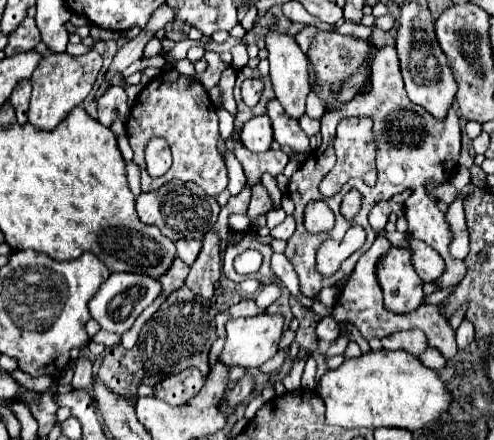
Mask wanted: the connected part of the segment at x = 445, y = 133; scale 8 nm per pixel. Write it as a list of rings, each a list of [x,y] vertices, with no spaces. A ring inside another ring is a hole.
[[[385,46],[377,52],[375,62],[373,62],[373,74],[371,74],[371,92],[367,92],[365,96],[355,96],[355,100],[341,105],[339,110],[335,112],[327,112],[321,119],[320,133],[323,134],[323,144],[321,144],[321,152],[313,152],[311,156],[307,156],[307,160],[303,162],[303,166],[291,176],[289,180],[289,196],[295,202],[295,222],[297,222],[297,230],[291,236],[285,256],[291,260],[291,264],[295,266],[295,272],[299,274],[301,280],[301,290],[305,296],[313,298],[321,288],[325,286],[335,286],[337,280],[345,278],[347,274],[351,274],[355,262],[359,260],[359,256],[363,252],[367,252],[375,240],[375,232],[371,230],[371,226],[367,224],[367,214],[369,210],[381,200],[389,200],[391,196],[399,194],[399,192],[407,192],[407,200],[405,200],[405,217],[409,222],[409,236],[415,236],[423,242],[427,242],[431,248],[435,248],[439,252],[439,256],[445,260],[445,272],[443,276],[439,276],[439,280],[435,280],[437,288],[449,288],[455,286],[463,280],[465,276],[465,264],[461,260],[453,260],[449,256],[449,242],[451,242],[451,232],[449,226],[445,222],[443,212],[439,212],[435,208],[435,200],[431,200],[425,194],[425,182],[427,178],[433,178],[435,182],[447,182],[451,178],[453,168],[457,166],[459,160],[459,152],[461,152],[461,128],[459,128],[459,116],[455,112],[455,108],[449,108],[447,116],[443,120],[435,120],[435,116],[427,116],[427,112],[423,112],[423,108],[413,106],[407,100],[405,88],[403,88],[403,80],[401,80],[401,72],[399,72],[399,60],[395,54],[393,46]],[[351,116],[369,116],[375,122],[375,146],[377,146],[377,170],[379,170],[379,178],[377,184],[373,188],[369,188],[367,184],[363,186],[355,186],[365,202],[361,206],[361,212],[357,214],[357,218],[353,218],[351,222],[345,220],[339,212],[339,204],[345,196],[345,192],[351,186],[343,186],[341,192],[337,192],[331,198],[325,198],[319,192],[319,182],[333,170],[335,166],[335,150],[333,150],[333,140],[335,140],[335,128],[337,124],[344,118],[351,118]],[[311,200],[325,200],[331,210],[335,212],[335,228],[327,234],[309,234],[303,228],[303,210],[305,204]],[[353,224],[361,224],[367,232],[367,242],[353,252],[343,264],[341,268],[335,272],[335,276],[321,276],[321,272],[315,268],[315,256],[317,256],[317,248],[323,244],[325,238],[343,238],[345,232],[353,226]]]

